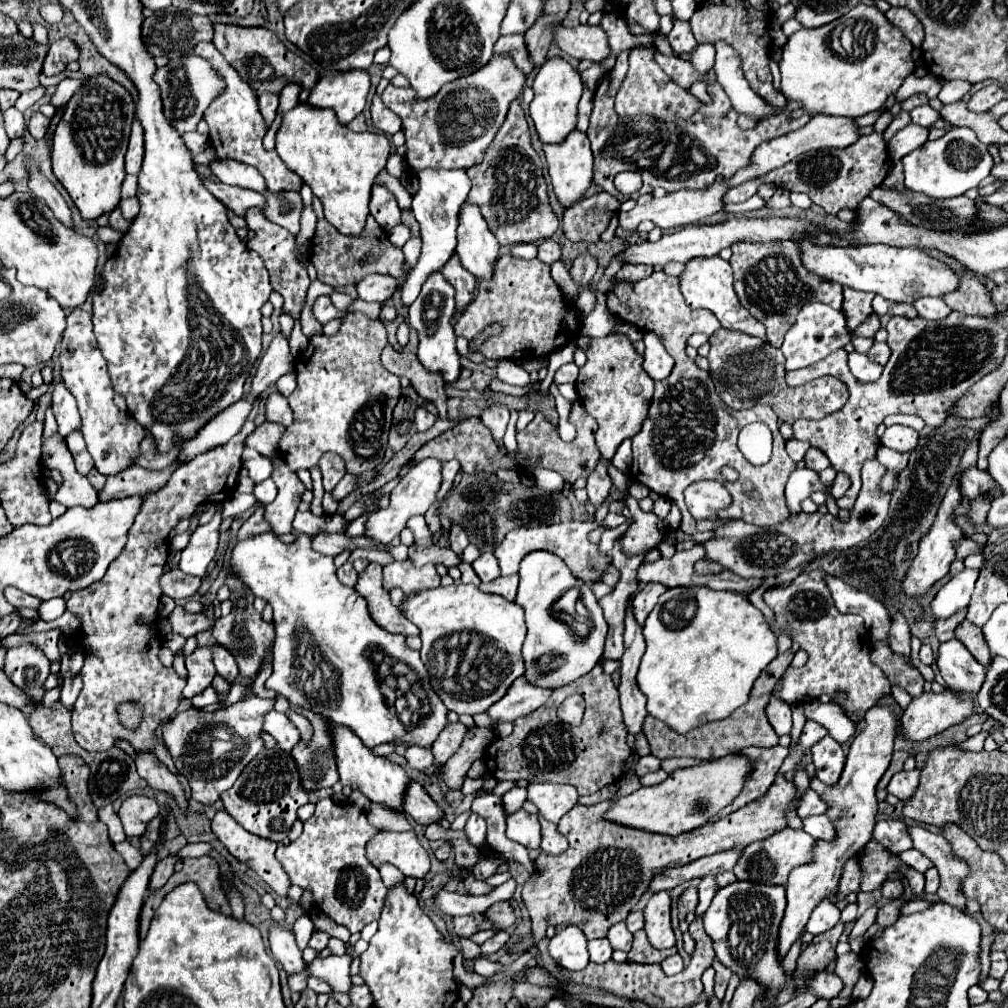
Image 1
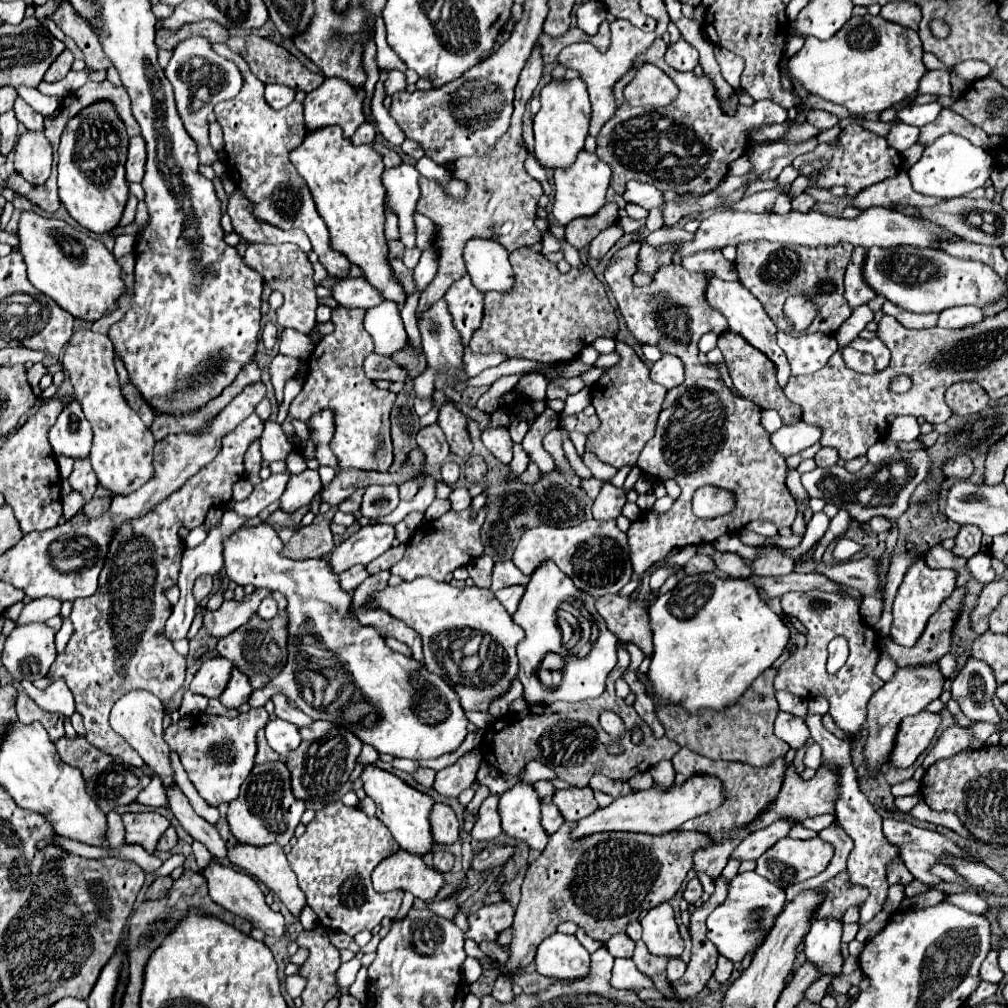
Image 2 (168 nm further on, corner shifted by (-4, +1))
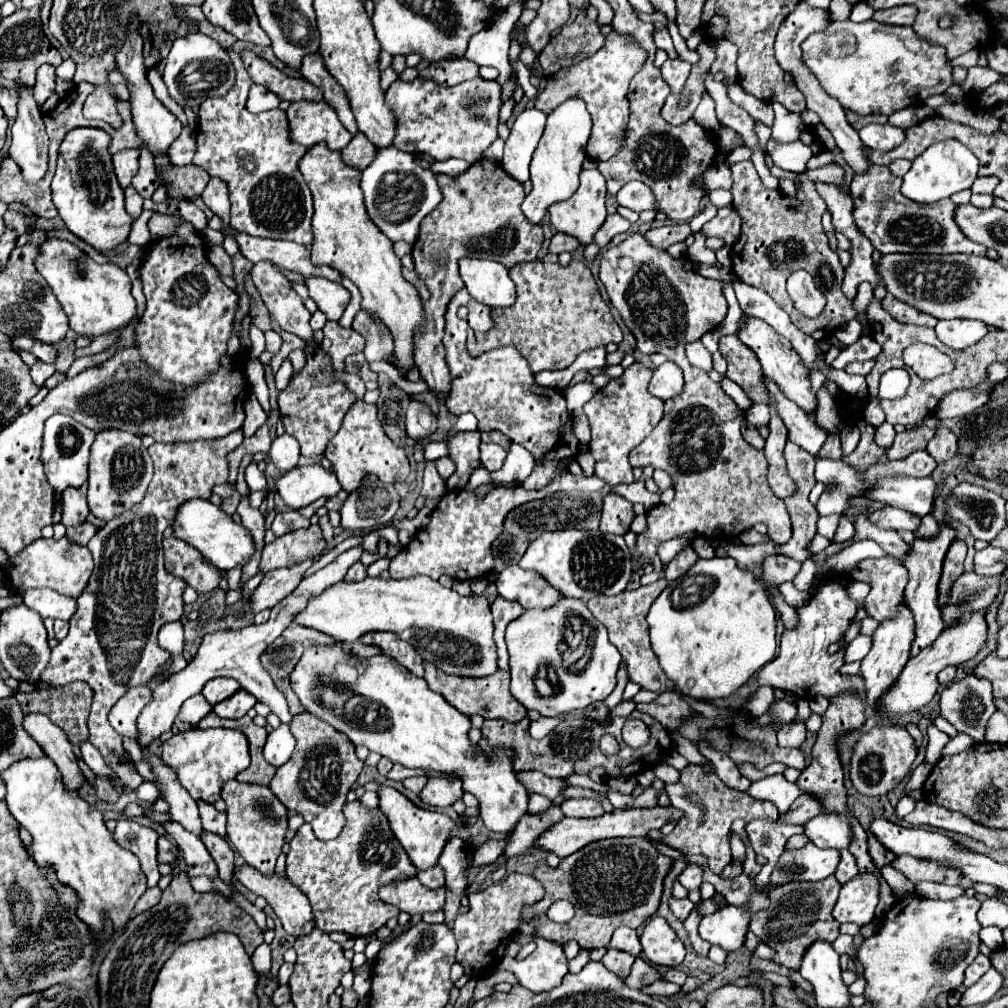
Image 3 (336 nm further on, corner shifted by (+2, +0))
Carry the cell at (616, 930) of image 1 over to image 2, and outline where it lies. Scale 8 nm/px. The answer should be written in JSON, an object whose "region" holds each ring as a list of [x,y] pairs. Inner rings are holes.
{"region":[[[619,932],[607,940],[607,950],[615,958],[631,958],[635,950],[635,942],[625,932]]]}

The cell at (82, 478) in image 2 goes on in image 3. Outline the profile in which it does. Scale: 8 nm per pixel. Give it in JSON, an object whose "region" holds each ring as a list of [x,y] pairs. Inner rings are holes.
{"region":[[[85,485],[83,489],[67,489],[61,495],[61,503],[63,503],[63,517],[61,523],[65,527],[75,527],[81,525],[87,515],[89,515],[89,507],[87,507],[87,493],[85,493]]]}

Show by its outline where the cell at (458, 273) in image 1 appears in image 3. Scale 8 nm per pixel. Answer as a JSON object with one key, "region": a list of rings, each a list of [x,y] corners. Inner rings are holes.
{"region":[[[461,289],[453,297],[445,313],[445,319],[447,319],[445,337],[443,337],[443,345],[447,351],[445,361],[453,373],[453,397],[449,397],[447,401],[449,413],[461,415],[469,411],[479,421],[477,431],[497,429],[505,437],[509,437],[511,443],[525,447],[535,459],[535,469],[521,483],[521,487],[531,491],[547,487],[557,475],[569,471],[569,463],[579,453],[579,441],[573,435],[573,419],[567,413],[567,403],[563,393],[559,389],[537,385],[533,371],[529,369],[527,361],[513,345],[495,347],[487,353],[481,353],[479,357],[471,357],[467,353],[465,341],[467,341],[469,329],[489,331],[495,327],[491,309],[485,305],[479,305],[479,301],[473,301],[467,289]],[[459,307],[469,309],[469,315],[465,319],[459,319],[457,315]]]}

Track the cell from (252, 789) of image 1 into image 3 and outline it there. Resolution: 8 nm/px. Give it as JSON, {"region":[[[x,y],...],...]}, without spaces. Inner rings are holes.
{"region":[[[227,781],[221,789],[221,799],[227,805],[227,833],[233,847],[241,853],[247,865],[255,867],[263,875],[273,875],[275,861],[281,855],[283,837],[287,831],[287,809],[273,797],[269,787],[241,785],[239,781]]]}

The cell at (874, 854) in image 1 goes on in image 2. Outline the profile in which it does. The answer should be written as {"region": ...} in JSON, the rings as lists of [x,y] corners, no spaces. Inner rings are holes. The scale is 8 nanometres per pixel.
{"region":[[[809,714],[807,716],[807,726],[811,730],[811,738],[821,746],[821,752],[823,752],[823,764],[837,774],[839,778],[839,796],[835,800],[835,816],[837,816],[837,822],[843,826],[843,830],[853,838],[855,846],[849,854],[849,860],[847,860],[847,870],[849,870],[849,880],[859,884],[859,886],[865,886],[869,888],[869,898],[863,902],[861,908],[861,920],[859,924],[867,924],[883,906],[885,902],[885,894],[887,894],[887,880],[885,880],[885,868],[891,860],[895,858],[901,858],[899,856],[899,846],[891,844],[883,830],[881,830],[881,816],[875,812],[875,808],[869,804],[867,796],[861,792],[859,788],[859,778],[857,778],[857,770],[851,762],[851,746],[849,742],[843,742],[839,740],[837,736],[833,736],[829,730],[825,730],[825,726],[821,724],[821,716],[819,714]]]}

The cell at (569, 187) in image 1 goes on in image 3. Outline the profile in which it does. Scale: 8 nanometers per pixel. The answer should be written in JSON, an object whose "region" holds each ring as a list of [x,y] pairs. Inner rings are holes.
{"region":[[[583,169],[581,171],[581,185],[579,185],[577,193],[569,201],[561,201],[561,203],[553,205],[553,209],[549,209],[551,225],[561,233],[575,237],[581,245],[593,243],[593,237],[595,237],[597,229],[603,225],[603,221],[607,217],[605,195],[607,195],[605,177],[597,169]]]}

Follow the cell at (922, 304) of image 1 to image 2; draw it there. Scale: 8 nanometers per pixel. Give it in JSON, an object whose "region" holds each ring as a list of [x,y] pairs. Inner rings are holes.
{"region":[[[977,306],[945,308],[945,310],[941,310],[937,316],[939,316],[937,326],[941,326],[941,328],[951,328],[951,330],[965,328],[967,324],[975,324],[975,322],[983,320],[983,312],[981,312],[981,308],[977,308]]]}

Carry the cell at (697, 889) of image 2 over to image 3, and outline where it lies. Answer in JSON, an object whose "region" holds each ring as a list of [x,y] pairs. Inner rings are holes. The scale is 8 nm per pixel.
{"region":[[[687,865],[685,871],[679,875],[679,881],[687,891],[699,889],[703,883],[703,869],[699,865]]]}

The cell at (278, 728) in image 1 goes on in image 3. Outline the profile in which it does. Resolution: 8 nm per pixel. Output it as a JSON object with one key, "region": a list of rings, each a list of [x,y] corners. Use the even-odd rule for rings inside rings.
{"region":[[[281,725],[279,729],[269,733],[263,755],[273,767],[281,767],[283,763],[287,763],[291,759],[293,747],[295,747],[295,741],[289,731],[289,725]]]}

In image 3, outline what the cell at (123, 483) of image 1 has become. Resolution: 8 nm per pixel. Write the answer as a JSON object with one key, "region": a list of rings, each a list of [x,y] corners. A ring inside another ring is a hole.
{"region":[[[85,521],[85,525],[79,525],[77,529],[67,529],[67,539],[77,545],[87,545],[89,539],[95,535],[95,531],[97,529]]]}

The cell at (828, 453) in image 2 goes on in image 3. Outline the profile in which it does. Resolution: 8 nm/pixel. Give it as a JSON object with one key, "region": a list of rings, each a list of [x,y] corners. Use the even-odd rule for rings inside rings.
{"region":[[[829,435],[827,437],[827,443],[825,443],[825,449],[821,449],[821,455],[831,457],[831,459],[841,459],[843,457],[839,435]]]}

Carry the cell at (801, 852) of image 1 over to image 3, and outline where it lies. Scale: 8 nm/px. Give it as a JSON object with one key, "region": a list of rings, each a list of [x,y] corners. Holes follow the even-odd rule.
{"region":[[[807,843],[803,849],[785,851],[777,863],[777,869],[771,875],[775,885],[791,881],[821,881],[835,873],[841,855],[837,849],[819,849],[813,843]]]}

